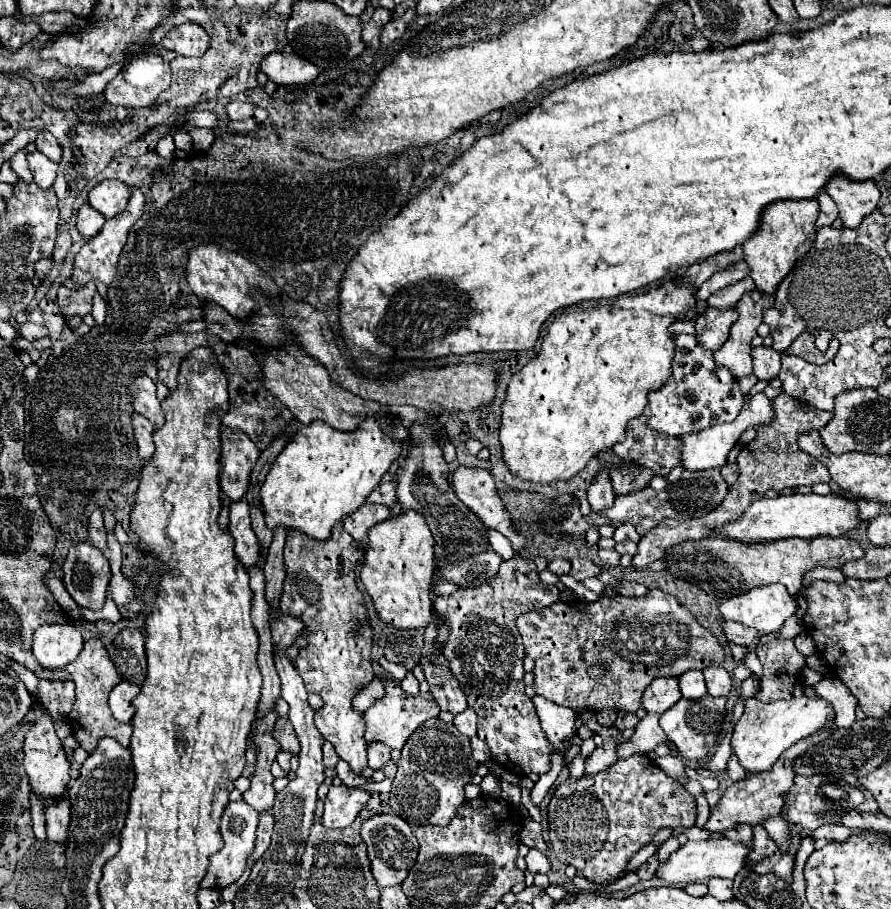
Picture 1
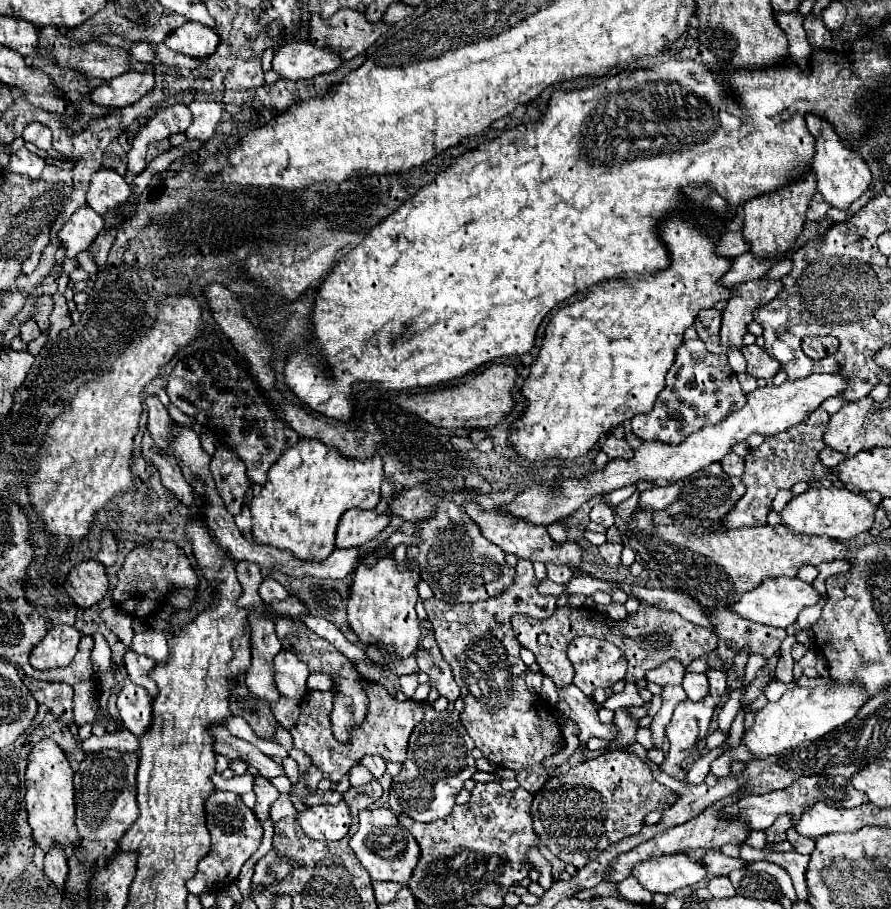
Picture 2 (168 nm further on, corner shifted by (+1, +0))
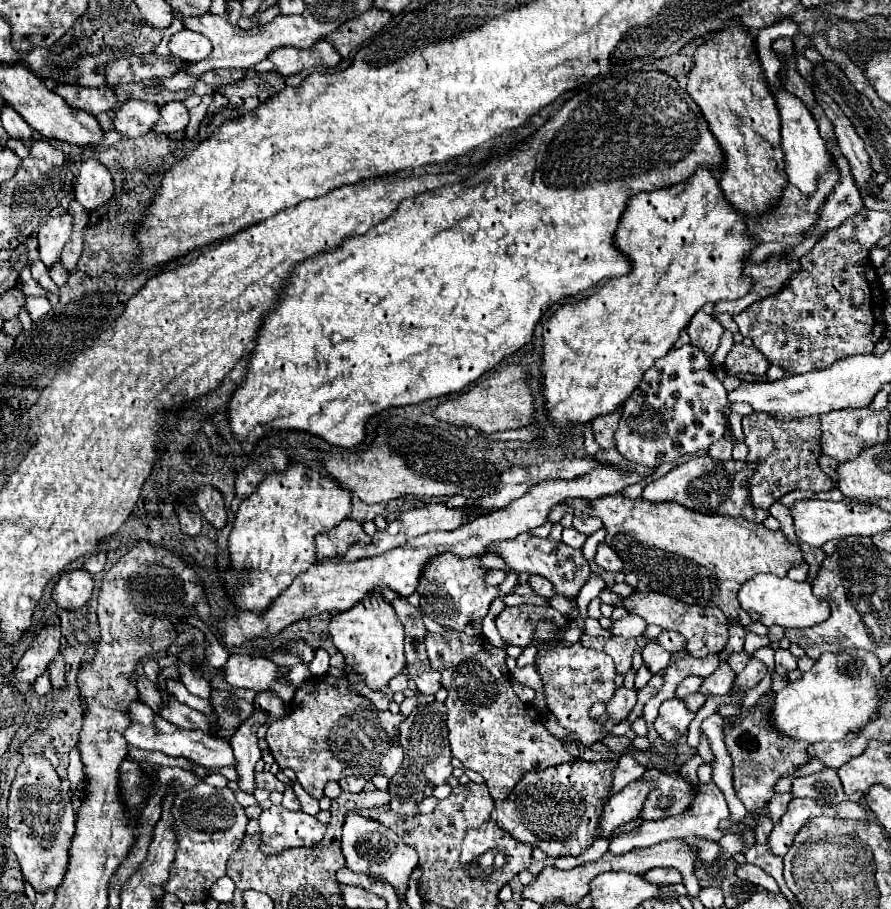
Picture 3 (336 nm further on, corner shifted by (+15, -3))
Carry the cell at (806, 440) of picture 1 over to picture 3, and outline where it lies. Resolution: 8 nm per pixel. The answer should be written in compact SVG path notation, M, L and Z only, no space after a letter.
M820 456L818 458L818 464L820 464L820 468L830 476L830 478L834 478L836 480L836 466L838 466L838 462L834 460L834 458L830 458L830 456Z

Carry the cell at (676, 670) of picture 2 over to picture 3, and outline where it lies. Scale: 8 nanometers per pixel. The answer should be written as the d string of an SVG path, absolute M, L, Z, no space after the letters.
M656 642L646 644L644 650L642 650L644 666L646 666L652 674L660 674L664 668L668 668L670 658L672 658L672 656L670 656L666 650L662 650L662 646L658 646Z

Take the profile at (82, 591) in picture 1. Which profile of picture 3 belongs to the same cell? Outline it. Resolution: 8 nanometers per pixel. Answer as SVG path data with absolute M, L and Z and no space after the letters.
M76 568L60 576L52 592L52 598L64 610L78 610L92 598L92 592L94 592L94 580L90 572L86 572L84 568Z

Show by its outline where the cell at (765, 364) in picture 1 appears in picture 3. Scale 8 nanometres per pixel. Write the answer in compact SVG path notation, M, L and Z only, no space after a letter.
M734 344L730 354L726 356L724 370L728 376L738 376L738 374L754 374L754 376L764 376L768 370L768 360L754 348L746 348L744 344Z

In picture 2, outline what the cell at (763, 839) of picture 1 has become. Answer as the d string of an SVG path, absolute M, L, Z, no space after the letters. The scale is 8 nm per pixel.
M780 815L780 817L764 831L768 843L784 841L784 839L786 839L786 831L788 831L790 827L794 827L794 817L792 817L792 815Z

